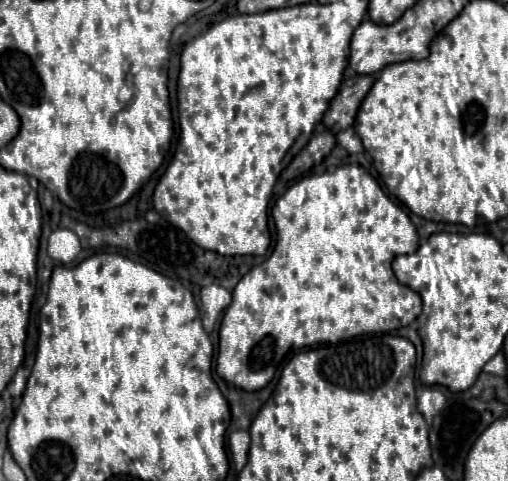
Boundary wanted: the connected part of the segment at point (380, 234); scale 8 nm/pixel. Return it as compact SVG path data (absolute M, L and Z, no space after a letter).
M343 165L333 173L323 173L323 175L311 175L301 179L299 183L295 183L293 187L289 187L285 191L283 197L277 199L277 203L271 209L271 215L275 219L275 227L277 227L277 245L271 253L271 257L267 261L263 261L261 265L253 267L233 289L233 303L227 307L223 321L221 321L221 329L219 329L219 357L217 357L217 375L223 377L225 381L237 385L243 391L259 391L263 389L275 375L275 367L281 365L281 361L285 359L285 355L293 349L303 349L303 347L311 347L317 343L337 343L341 339L351 339L363 333L391 333L397 331L399 327L409 325L419 313L421 313L421 297L411 291L409 287L401 285L393 271L391 271L391 261L395 259L397 253L413 253L419 247L419 237L417 237L417 229L411 223L411 219L407 217L407 213L397 207L379 187L379 183L359 165Z

